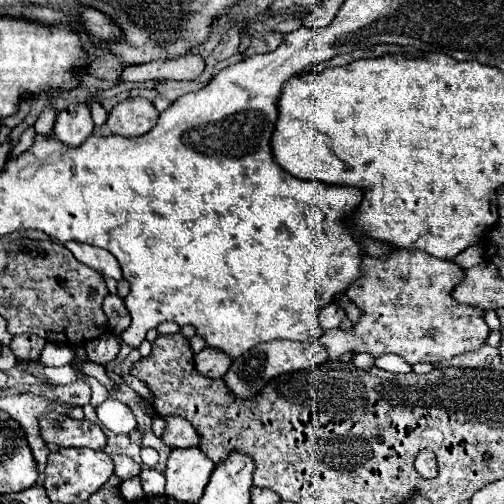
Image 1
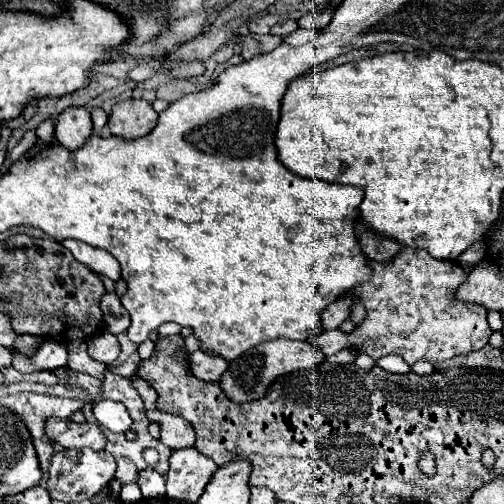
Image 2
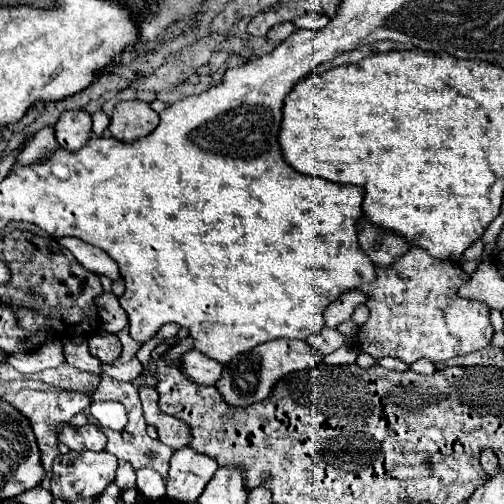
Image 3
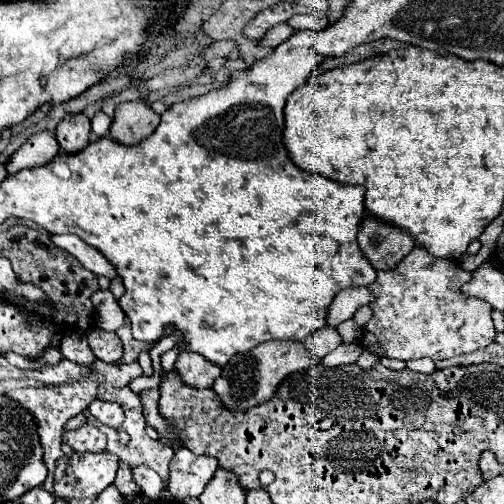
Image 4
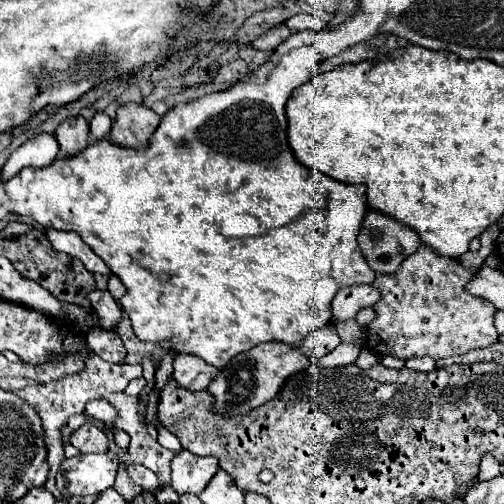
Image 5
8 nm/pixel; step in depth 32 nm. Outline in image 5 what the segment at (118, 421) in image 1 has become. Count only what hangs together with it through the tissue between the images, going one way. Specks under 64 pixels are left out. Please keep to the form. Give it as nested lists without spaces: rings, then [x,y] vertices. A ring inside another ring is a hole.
[[[96,398],[96,400],[90,400],[88,404],[86,404],[86,414],[90,414],[90,416],[94,416],[96,420],[102,420],[104,424],[108,424],[108,426],[114,426],[114,420],[116,420],[116,410],[106,402],[106,400],[102,400],[102,398]]]

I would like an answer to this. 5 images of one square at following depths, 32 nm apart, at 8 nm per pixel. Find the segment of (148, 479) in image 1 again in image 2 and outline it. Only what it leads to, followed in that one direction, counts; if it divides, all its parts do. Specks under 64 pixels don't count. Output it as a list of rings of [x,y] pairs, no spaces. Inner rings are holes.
[[[144,468],[138,472],[138,486],[144,498],[162,498],[166,494],[166,480],[152,468]]]

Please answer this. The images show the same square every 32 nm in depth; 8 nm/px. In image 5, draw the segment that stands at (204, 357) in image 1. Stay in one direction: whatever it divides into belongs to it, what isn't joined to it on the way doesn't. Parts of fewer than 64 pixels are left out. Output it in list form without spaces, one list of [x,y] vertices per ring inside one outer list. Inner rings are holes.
[[[178,354],[172,366],[174,366],[172,378],[176,380],[176,384],[184,386],[190,392],[206,390],[210,380],[218,374],[218,370],[212,368],[210,364],[204,364],[204,360],[188,354]]]

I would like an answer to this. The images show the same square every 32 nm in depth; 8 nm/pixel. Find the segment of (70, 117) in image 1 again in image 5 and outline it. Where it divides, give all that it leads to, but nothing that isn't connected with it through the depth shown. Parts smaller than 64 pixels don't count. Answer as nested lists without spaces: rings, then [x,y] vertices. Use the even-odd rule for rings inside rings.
[[[82,116],[64,120],[54,134],[60,144],[60,154],[68,158],[76,152],[82,152],[88,146],[88,134],[88,122]]]

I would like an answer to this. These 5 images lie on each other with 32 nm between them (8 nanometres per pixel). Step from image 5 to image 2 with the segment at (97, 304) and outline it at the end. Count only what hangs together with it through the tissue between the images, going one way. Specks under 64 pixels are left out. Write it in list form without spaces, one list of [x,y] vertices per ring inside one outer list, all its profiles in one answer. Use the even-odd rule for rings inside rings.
[[[104,294],[100,300],[100,310],[104,316],[104,328],[112,334],[120,334],[128,328],[130,316],[120,304],[120,298],[116,294]]]

